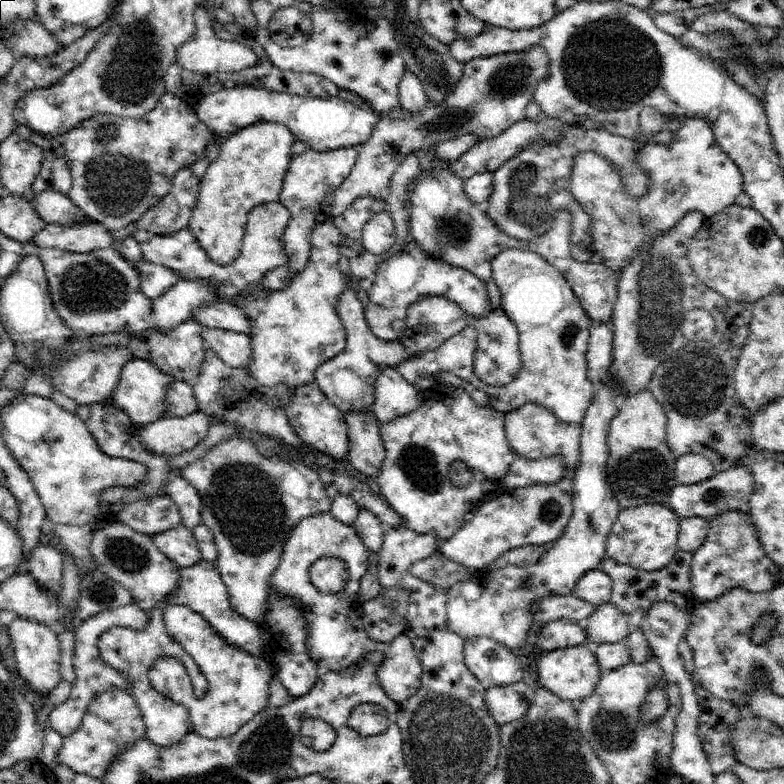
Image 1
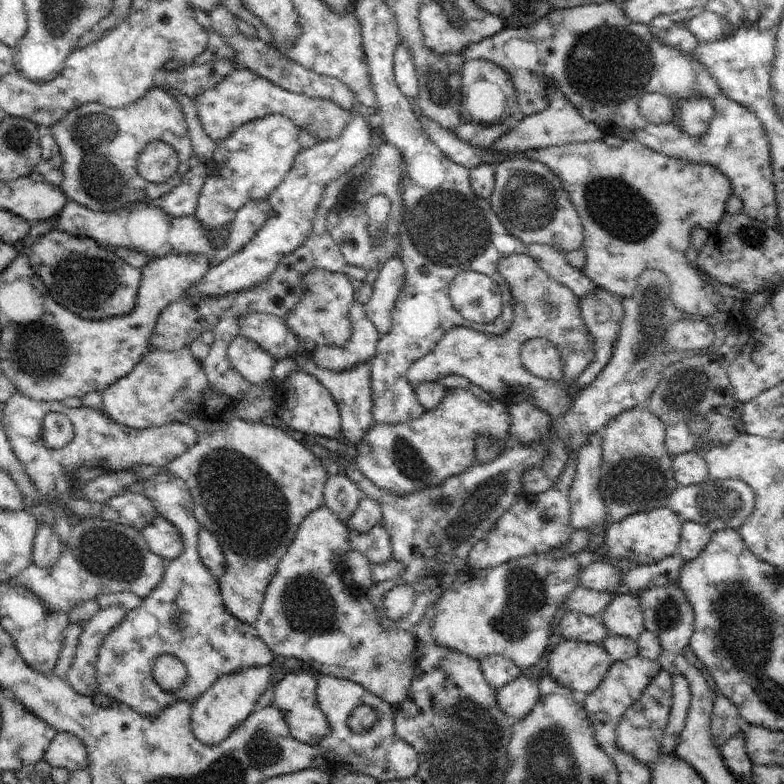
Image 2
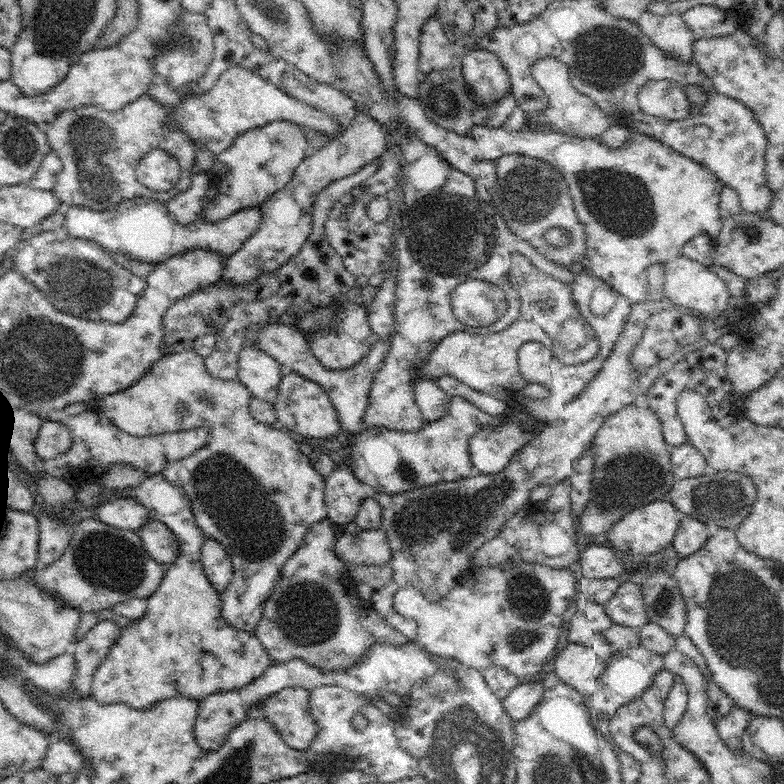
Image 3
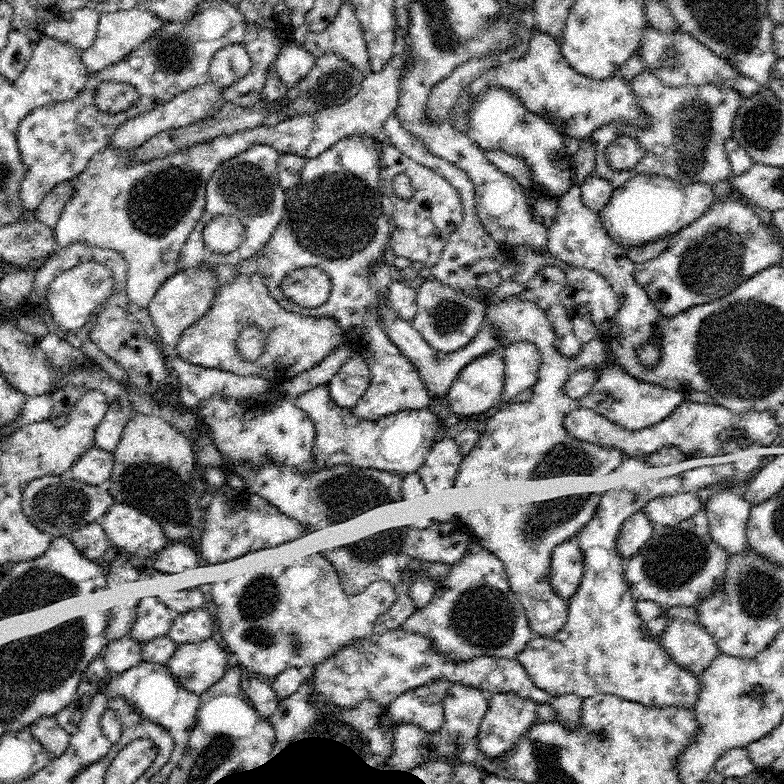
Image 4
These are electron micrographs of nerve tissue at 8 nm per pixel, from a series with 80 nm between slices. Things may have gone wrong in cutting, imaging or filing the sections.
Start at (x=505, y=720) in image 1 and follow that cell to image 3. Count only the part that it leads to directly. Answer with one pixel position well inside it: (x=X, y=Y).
(x=525, y=699)

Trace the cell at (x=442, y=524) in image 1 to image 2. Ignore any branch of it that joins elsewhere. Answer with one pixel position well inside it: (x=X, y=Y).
(x=407, y=458)

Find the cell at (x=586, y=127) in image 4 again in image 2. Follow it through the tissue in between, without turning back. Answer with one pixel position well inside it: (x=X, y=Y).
(x=244, y=97)

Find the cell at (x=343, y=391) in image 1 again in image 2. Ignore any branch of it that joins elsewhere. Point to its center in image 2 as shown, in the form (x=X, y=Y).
(x=362, y=348)

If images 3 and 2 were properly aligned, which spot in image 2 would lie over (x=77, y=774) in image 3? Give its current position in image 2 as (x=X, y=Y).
(x=76, y=767)

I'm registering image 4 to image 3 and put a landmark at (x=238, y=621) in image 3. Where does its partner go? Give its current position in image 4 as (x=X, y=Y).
(x=548, y=623)

